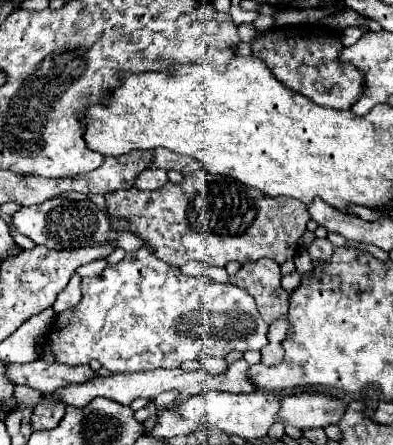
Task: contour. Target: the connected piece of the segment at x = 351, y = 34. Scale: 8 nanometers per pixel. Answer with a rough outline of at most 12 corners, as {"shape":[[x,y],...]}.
{"shape":[[362,28],[340,30],[340,42],[352,46],[358,42]]}

